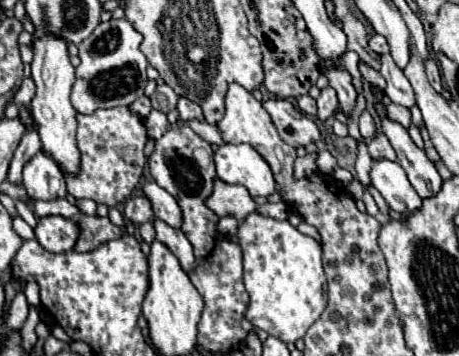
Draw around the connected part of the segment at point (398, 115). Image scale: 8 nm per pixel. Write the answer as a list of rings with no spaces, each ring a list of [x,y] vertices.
[[[381,96],[381,104],[383,104],[383,108],[385,108],[385,116],[391,120],[391,122],[397,122],[397,124],[401,124],[403,128],[407,128],[409,130],[409,126],[411,126],[411,112],[407,110],[407,108],[401,108],[401,106],[397,106],[397,104],[393,104],[391,100],[389,100],[389,96]]]

